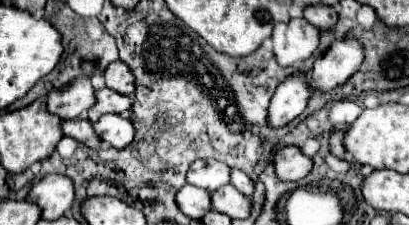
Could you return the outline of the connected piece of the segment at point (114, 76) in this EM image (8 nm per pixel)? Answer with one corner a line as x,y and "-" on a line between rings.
116,60
112,62
108,68
106,68
106,86
112,88
114,92
120,92
120,94
134,94
136,90
136,84
134,84
134,74
130,70
128,64
124,64
122,60

